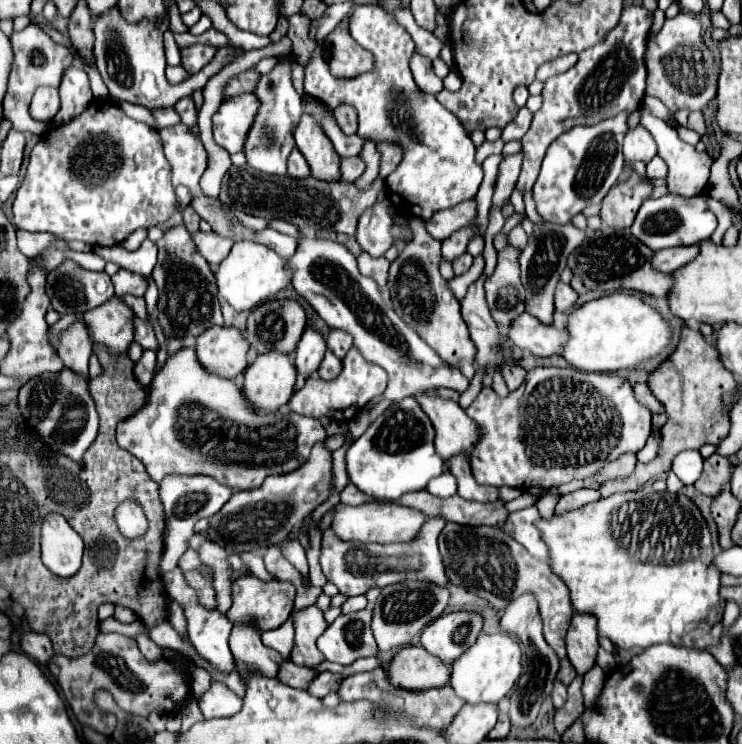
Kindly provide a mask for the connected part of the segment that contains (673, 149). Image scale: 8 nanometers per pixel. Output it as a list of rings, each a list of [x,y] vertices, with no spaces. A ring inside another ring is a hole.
[[[641,107],[641,121],[639,121],[655,139],[659,151],[657,155],[667,163],[669,167],[669,175],[667,175],[667,189],[671,193],[679,193],[679,195],[685,195],[685,197],[695,197],[697,193],[701,193],[705,187],[707,187],[707,181],[709,181],[709,169],[711,169],[711,163],[713,159],[707,155],[707,153],[699,153],[693,145],[687,145],[685,141],[679,139],[677,131],[673,127],[669,127],[663,119],[655,117],[647,107]]]

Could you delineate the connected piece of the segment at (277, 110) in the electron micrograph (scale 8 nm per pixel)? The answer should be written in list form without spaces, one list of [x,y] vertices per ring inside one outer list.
[[[279,63],[271,69],[269,75],[261,75],[253,93],[261,101],[261,107],[255,115],[255,121],[249,129],[245,145],[243,145],[247,165],[255,167],[261,173],[285,175],[287,173],[287,157],[289,157],[291,149],[295,147],[293,131],[295,131],[295,125],[299,123],[299,117],[303,113],[301,95],[295,91],[295,87],[291,83],[289,63]]]

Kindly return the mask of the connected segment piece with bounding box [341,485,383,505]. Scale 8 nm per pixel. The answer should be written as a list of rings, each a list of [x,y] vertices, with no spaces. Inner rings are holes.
[[[347,485],[341,493],[341,501],[347,503],[347,505],[361,505],[361,503],[383,503],[383,499],[375,499],[367,493],[363,493],[361,489],[357,489],[355,485]]]

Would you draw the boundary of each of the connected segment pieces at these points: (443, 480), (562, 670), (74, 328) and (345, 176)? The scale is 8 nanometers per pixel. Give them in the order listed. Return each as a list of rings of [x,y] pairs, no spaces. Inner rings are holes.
[[[445,471],[445,475],[439,475],[433,483],[429,483],[427,491],[437,497],[451,497],[451,495],[455,495],[457,485],[453,481],[453,475],[447,475],[447,471]]]
[[[565,657],[560,661],[559,673],[557,673],[557,679],[563,683],[563,685],[569,685],[573,679],[577,677],[577,671],[573,669],[569,659]]]
[[[77,321],[65,331],[65,335],[61,335],[61,347],[57,353],[65,369],[71,369],[73,373],[87,377],[87,361],[93,353],[93,347],[85,331],[85,323]]]
[[[359,157],[341,161],[341,179],[347,183],[355,183],[365,173],[365,161]]]

